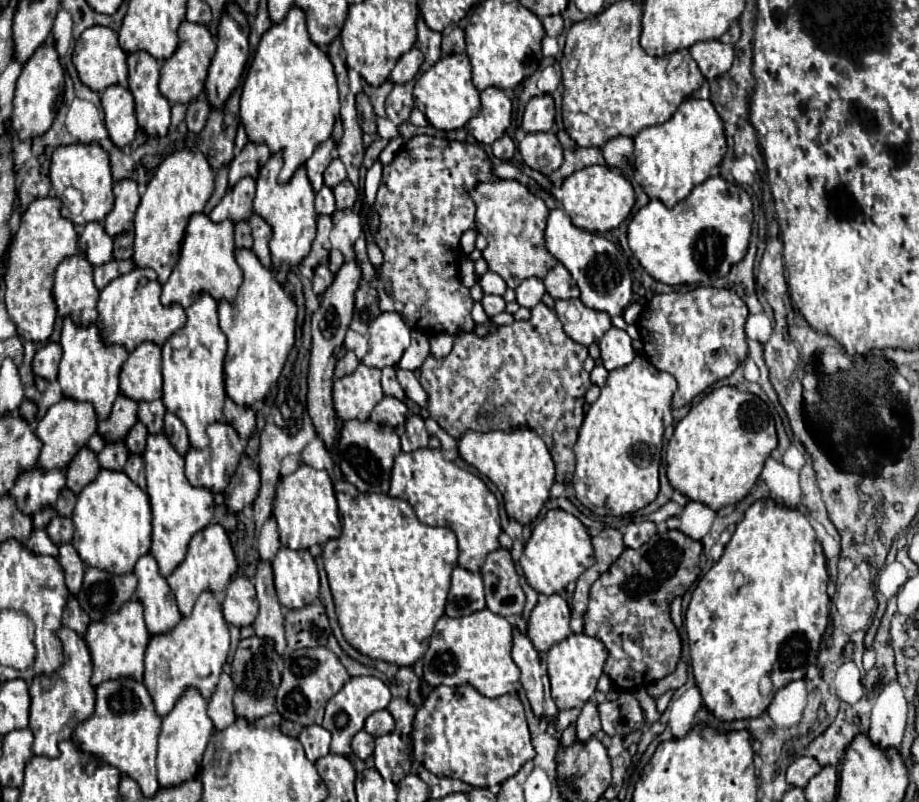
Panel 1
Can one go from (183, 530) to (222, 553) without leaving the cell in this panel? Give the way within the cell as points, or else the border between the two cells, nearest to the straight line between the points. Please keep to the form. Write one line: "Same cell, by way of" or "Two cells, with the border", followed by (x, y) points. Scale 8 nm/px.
Two cells, with the border (166, 577), (185, 558), (190, 540), (194, 537), (194, 534), (203, 530), (211, 523)

